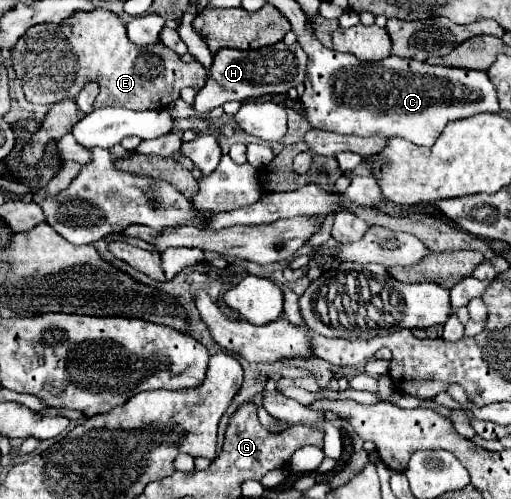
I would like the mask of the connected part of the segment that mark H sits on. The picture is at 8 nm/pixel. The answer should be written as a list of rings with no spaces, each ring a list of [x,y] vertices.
[[[277,43],[265,49],[255,51],[237,51],[237,49],[221,49],[215,53],[215,61],[211,65],[209,79],[205,87],[197,93],[193,107],[199,113],[207,113],[213,107],[219,107],[227,101],[249,101],[269,93],[287,93],[291,87],[297,87],[305,79],[307,53],[299,43],[287,47],[285,43]]]

